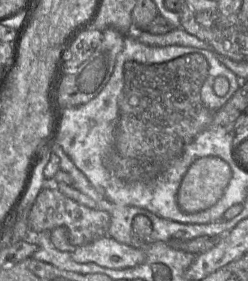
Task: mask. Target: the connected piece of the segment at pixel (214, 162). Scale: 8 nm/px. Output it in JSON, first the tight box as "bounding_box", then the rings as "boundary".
{"bounding_box":[177,156,232,213],"boundary":[[[215,156],[194,161],[182,178],[177,202],[186,213],[209,209],[223,196],[232,177],[230,165]]]}

